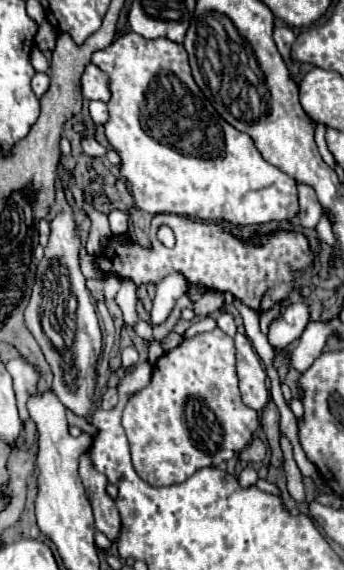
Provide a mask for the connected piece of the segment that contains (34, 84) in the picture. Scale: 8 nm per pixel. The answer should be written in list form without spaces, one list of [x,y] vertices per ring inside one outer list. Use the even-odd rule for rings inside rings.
[[[37,72],[33,76],[33,80],[31,80],[31,88],[33,88],[35,96],[41,98],[47,92],[47,88],[49,88],[49,76],[45,72]]]

